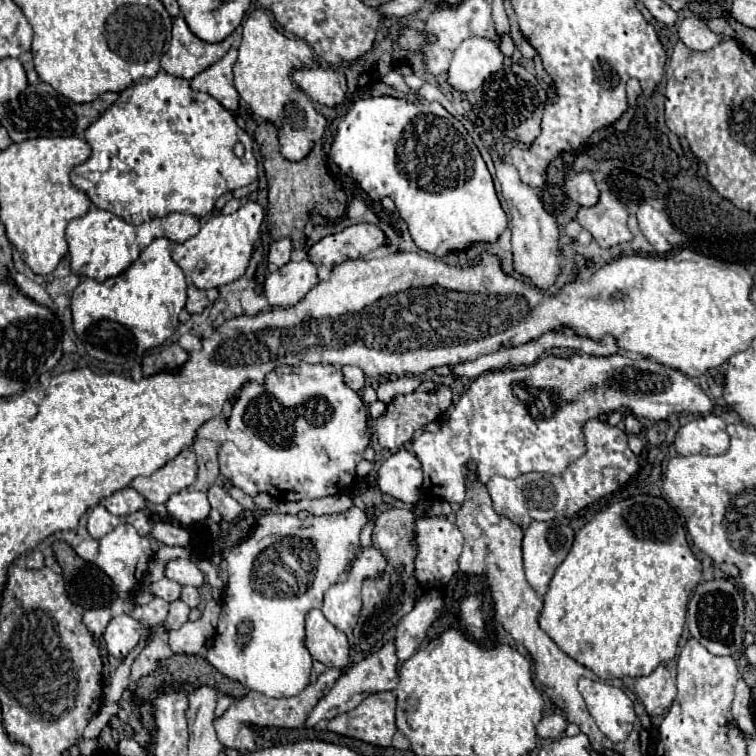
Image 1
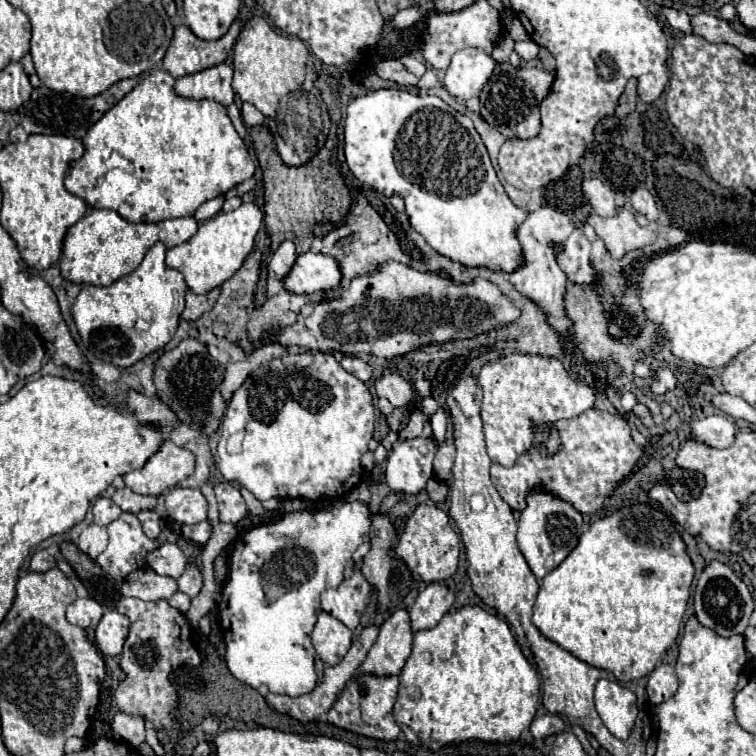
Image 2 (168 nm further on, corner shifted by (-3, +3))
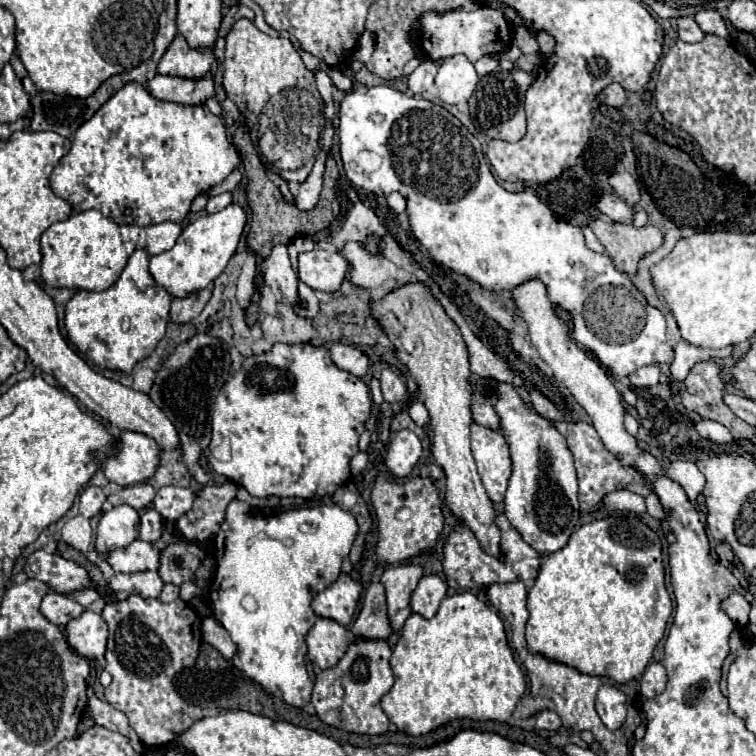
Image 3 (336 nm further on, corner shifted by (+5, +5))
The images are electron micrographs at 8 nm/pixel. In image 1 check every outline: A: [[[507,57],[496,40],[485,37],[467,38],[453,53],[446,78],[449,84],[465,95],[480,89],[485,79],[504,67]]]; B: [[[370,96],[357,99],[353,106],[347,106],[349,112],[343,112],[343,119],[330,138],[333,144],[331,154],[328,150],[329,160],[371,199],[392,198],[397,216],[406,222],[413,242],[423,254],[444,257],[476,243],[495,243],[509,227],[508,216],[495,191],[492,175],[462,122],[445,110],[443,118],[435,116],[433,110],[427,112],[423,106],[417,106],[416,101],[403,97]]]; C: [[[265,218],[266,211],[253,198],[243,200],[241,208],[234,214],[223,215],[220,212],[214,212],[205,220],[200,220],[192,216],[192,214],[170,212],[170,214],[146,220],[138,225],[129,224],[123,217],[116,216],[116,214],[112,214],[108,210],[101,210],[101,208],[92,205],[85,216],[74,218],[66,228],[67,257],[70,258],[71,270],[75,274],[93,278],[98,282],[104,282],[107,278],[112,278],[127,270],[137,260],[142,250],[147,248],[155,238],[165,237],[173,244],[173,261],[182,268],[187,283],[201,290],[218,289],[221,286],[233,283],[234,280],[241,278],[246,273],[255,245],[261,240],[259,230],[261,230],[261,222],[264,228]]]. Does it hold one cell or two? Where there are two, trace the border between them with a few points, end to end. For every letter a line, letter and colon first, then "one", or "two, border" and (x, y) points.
A: one
B: one
C: two, border (202, 220), (196, 234), (184, 241), (173, 244)

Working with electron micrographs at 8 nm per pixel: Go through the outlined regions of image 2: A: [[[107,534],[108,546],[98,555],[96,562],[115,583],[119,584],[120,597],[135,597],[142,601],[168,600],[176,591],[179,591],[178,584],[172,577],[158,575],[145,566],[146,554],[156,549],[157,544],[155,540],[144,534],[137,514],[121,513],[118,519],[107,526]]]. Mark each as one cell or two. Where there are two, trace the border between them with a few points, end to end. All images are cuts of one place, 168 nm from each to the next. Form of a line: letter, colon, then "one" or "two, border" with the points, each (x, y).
A: two, border (145, 567), (133, 570), (118, 583)

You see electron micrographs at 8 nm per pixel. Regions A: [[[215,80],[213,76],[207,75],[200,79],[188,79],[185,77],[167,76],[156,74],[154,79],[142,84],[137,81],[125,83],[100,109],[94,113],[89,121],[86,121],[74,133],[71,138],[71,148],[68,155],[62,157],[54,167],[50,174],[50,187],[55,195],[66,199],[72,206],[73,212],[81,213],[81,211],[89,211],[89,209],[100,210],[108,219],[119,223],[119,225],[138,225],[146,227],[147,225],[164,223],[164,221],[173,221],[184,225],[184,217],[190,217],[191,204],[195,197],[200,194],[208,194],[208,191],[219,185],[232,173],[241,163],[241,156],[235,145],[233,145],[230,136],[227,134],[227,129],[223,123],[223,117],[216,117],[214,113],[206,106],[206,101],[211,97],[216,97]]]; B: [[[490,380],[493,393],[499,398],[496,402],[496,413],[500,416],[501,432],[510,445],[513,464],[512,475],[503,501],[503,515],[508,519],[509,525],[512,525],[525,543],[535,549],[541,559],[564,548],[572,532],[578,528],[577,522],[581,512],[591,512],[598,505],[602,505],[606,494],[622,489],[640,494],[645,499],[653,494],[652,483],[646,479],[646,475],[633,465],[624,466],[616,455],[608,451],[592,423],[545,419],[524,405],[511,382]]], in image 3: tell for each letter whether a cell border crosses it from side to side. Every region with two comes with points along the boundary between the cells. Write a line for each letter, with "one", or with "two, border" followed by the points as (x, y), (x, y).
A: two, border (145, 84), (146, 88), (157, 98), (172, 102), (182, 102), (184, 104), (205, 104)
B: two, border (551, 420), (550, 424), (563, 437), (572, 458), (578, 487), (578, 508), (581, 511)

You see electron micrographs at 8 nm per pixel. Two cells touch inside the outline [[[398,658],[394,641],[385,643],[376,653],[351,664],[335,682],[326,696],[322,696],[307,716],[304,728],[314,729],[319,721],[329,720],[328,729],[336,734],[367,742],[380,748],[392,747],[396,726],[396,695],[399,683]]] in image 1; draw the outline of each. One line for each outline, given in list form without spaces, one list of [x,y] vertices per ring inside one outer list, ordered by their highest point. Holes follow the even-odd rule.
[[[393,640],[385,643],[376,653],[365,657],[358,664],[351,664],[348,669],[344,670],[344,674],[335,682],[335,685],[331,687],[329,693],[322,696],[317,705],[313,707],[313,710],[307,716],[306,722],[304,722],[304,728],[314,729],[320,720],[331,720],[339,714],[354,710],[369,694],[386,691],[395,692],[399,683],[397,665],[398,658]]]
[[[395,692],[369,694],[354,710],[329,720],[328,729],[380,748],[392,747],[391,740],[398,730]]]

